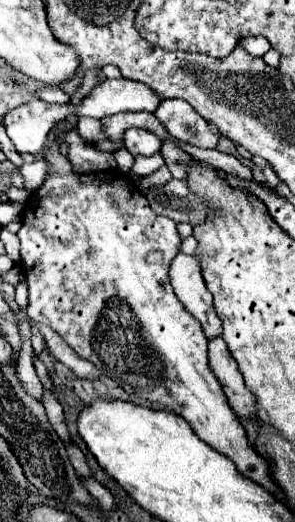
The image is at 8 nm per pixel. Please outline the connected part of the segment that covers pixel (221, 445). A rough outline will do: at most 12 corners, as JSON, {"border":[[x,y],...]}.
{"border":[[55,143],[27,317],[275,493],[171,289],[175,221]]}

